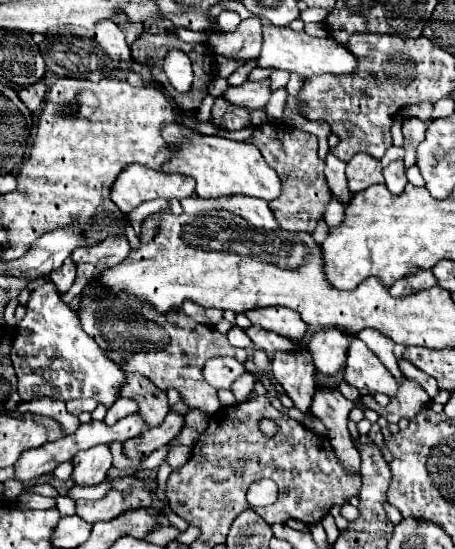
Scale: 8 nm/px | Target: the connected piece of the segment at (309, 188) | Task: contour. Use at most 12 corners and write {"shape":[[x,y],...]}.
{"shape":[[266,123],[250,143],[282,179],[280,227],[312,233],[332,199],[318,139]]}

